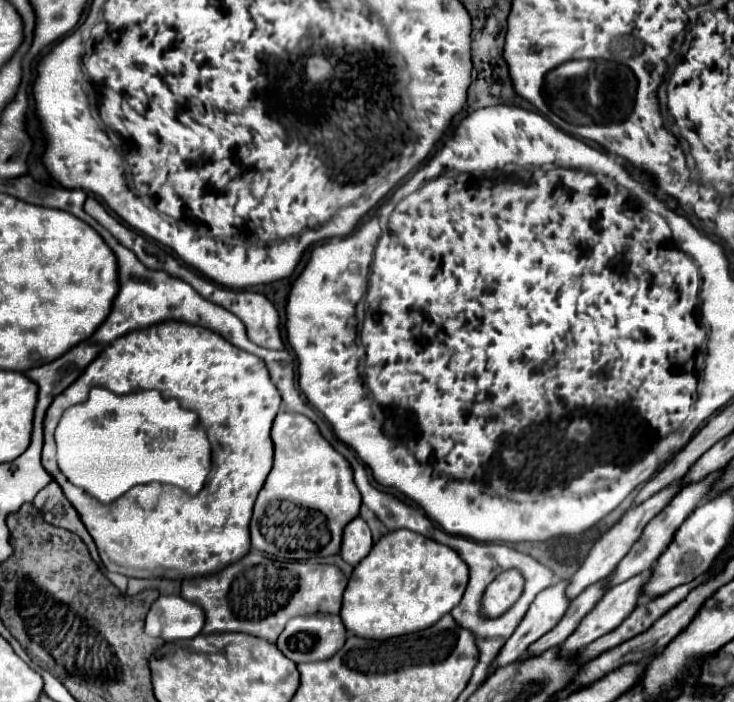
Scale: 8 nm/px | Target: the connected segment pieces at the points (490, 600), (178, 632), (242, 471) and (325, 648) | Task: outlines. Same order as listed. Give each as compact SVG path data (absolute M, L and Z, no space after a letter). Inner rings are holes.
M506 569L486 589L482 599L482 611L486 617L498 617L510 609L524 591L524 577L518 569Z
M164 595L154 601L146 615L146 635L162 641L194 639L204 627L202 609L178 595Z
M180 321L158 323L148 329L130 331L118 339L114 339L102 353L84 369L84 373L64 389L50 405L46 419L44 419L44 451L42 451L42 465L44 469L60 483L66 499L74 505L80 513L82 523L86 525L88 533L92 535L100 559L108 571L126 575L126 577L168 577L168 579L196 579L208 577L210 573L222 571L224 567L240 561L250 551L250 519L252 507L256 501L258 491L264 485L266 475L272 469L272 439L270 427L280 409L280 393L270 381L268 369L262 359L252 353L246 353L224 337L212 333L210 329L186 325ZM92 387L106 387L114 393L134 393L156 389L164 397L178 399L178 403L186 409L198 413L198 425L206 431L208 441L212 445L212 469L206 477L204 489L190 497L190 495L176 495L174 487L150 483L140 485L126 491L118 501L102 505L90 499L80 487L72 485L56 465L56 443L54 443L54 429L62 417L62 413L86 399L86 393Z
M314 613L314 615L304 615L304 617L294 617L288 621L286 629L278 637L278 649L292 659L294 663L304 663L304 661L322 661L332 657L338 649L342 649L344 641L348 637L348 631L342 623L340 615L332 613Z

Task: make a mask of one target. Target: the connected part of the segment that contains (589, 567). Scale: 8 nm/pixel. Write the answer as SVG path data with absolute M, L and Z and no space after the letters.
M676 479L676 481L672 481L670 485L666 485L664 489L660 489L658 493L654 493L654 495L652 495L650 499L646 499L644 503L628 509L628 511L624 513L624 517L622 517L614 527L610 527L610 529L594 543L594 547L590 549L590 555L586 557L586 561L582 563L582 567L576 571L576 575L572 577L570 589L566 589L566 593L570 593L570 599L574 599L578 593L582 593L582 589L586 589L588 585L604 579L606 575L610 575L610 573L616 569L616 565L620 563L620 559L622 559L622 557L630 551L630 547L638 541L638 537L642 535L642 531L644 531L644 527L648 525L648 521L650 521L652 517L656 517L656 515L672 501L672 497L680 491L682 483L684 483L684 479Z

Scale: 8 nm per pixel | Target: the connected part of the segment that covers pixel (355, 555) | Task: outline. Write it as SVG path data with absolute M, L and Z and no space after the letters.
M356 517L344 529L340 555L342 555L342 559L346 563L350 563L352 567L356 567L370 553L370 549L372 549L370 527L366 525L366 521L362 517Z

